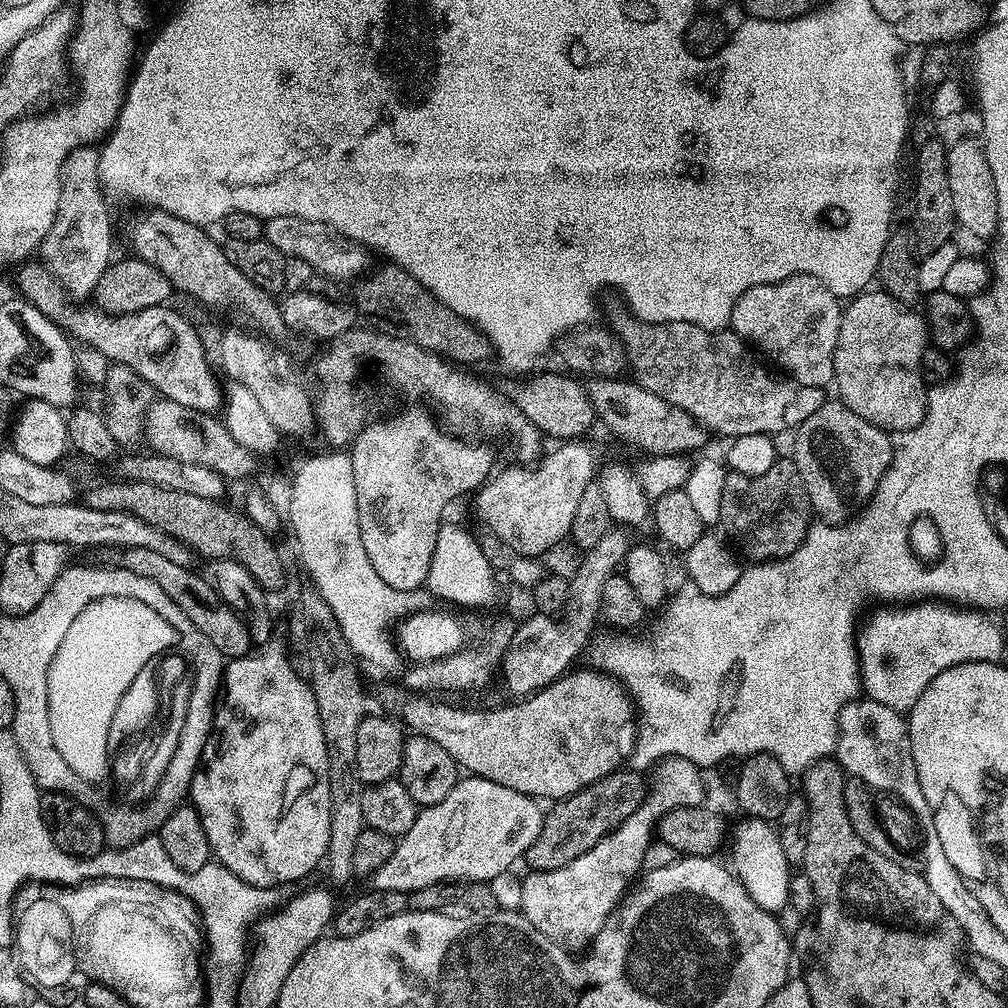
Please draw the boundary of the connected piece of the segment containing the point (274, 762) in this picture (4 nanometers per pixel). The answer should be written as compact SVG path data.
M272 644L272 652L263 656L260 651L247 656L229 659L224 665L222 677L222 695L214 709L212 733L208 735L200 765L188 786L187 799L190 807L196 811L206 832L209 853L215 863L226 866L238 878L242 878L245 886L250 888L279 889L279 884L292 884L295 880L304 880L316 867L325 863L330 842L330 782L328 781L328 759L326 758L326 742L322 738L322 722L318 718L318 706L312 693L309 681L302 680L292 669L290 656L276 656L280 652L280 644Z

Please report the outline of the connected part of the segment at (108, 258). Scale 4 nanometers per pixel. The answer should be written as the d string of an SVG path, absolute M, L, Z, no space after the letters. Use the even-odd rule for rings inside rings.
M95 147L75 148L60 170L58 214L54 226L46 234L38 249L39 259L73 301L84 300L95 293L98 278L113 263L112 218L108 214L106 194L100 186L98 162L100 153Z

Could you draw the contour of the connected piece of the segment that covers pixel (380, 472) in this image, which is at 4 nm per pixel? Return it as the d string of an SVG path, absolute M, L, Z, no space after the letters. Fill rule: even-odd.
M408 406L405 412L390 420L369 423L350 448L362 544L374 572L387 586L400 591L414 591L427 585L434 546L440 538L440 526L445 519L444 507L467 492L475 493L494 472L492 452L482 444L484 442L473 442L449 434L435 417L432 419L420 408L423 407Z

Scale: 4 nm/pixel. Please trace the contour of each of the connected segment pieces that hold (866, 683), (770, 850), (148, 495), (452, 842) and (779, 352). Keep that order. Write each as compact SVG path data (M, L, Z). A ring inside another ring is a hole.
M925 600L908 602L903 606L880 606L868 621L859 625L856 633L856 654L860 662L860 686L863 695L874 702L882 702L901 714L907 713L918 702L922 690L950 666L966 662L993 662L1004 652L1004 636L991 620L991 615L967 606L953 606L948 602Z
M745 817L742 820L734 832L733 842L732 839L730 842L730 848L732 844L732 862L734 864L734 866L732 865L733 873L742 882L748 897L751 898L755 905L760 906L767 912L778 914L780 910L784 908L786 910L789 905L789 882L792 875L788 859L785 858L785 854L782 851L779 833L767 820L751 817Z
M117 479L117 484L96 484L88 493L83 493L82 503L94 510L106 510L107 512L125 512L131 516L142 518L150 526L162 530L170 538L182 542L187 548L191 548L197 557L205 556L208 562L229 560L238 562L254 574L256 581L265 590L280 588L284 584L284 560L280 557L278 549L272 545L273 539L258 528L243 511L235 512L227 508L227 503L210 498L198 498L195 494L182 494L182 490L166 490L162 486L154 486L150 482L138 482L137 480Z
M465 775L463 778L457 779L454 790L450 790L450 794L446 794L446 798L442 798L442 802L438 802L429 808L420 808L417 811L413 826L405 832L404 836L395 841L390 858L386 858L386 862L382 862L382 866L378 866L378 870L372 873L370 877L371 887L377 892L403 892L407 894L414 890L422 890L422 886L434 886L435 884L447 884L449 882L487 882L498 878L498 874L509 871L513 867L512 863L519 856L521 859L527 853L528 847L534 842L534 838L538 838L538 834L544 825L545 814L545 809L539 808L539 806L541 807L533 797L522 794L518 790L510 790L510 786L490 782L481 776Z
M801 274L743 292L732 311L730 328L761 353L769 352L802 386L827 389L836 374L834 354L841 311L841 301L821 280Z

